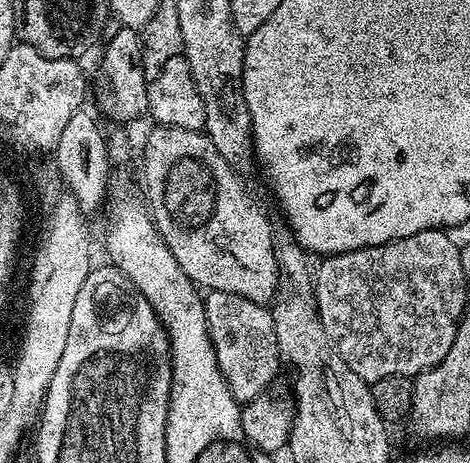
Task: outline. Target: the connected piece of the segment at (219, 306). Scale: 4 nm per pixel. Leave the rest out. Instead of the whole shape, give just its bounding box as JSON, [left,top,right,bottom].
[204,291,280,403]

